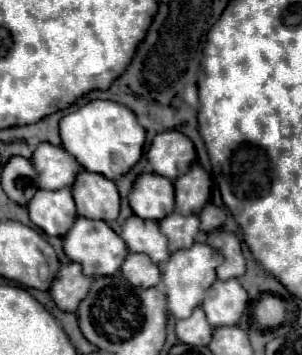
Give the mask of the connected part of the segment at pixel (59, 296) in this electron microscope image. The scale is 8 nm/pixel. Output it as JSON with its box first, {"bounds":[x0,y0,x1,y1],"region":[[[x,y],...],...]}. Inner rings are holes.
{"bounds":[49,262,93,312],"region":[[[69,262],[67,266],[61,266],[61,270],[57,272],[49,294],[59,310],[75,312],[81,300],[87,296],[91,284],[93,280],[81,274],[81,266],[77,266],[75,262]]]}

